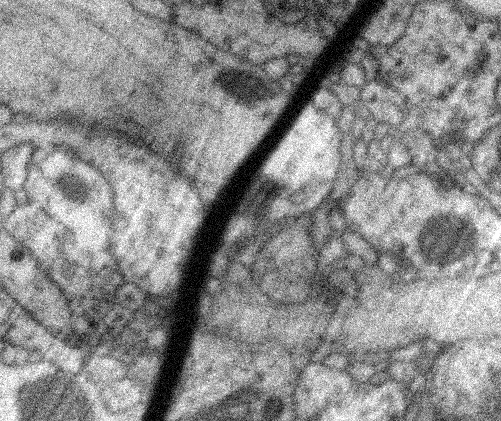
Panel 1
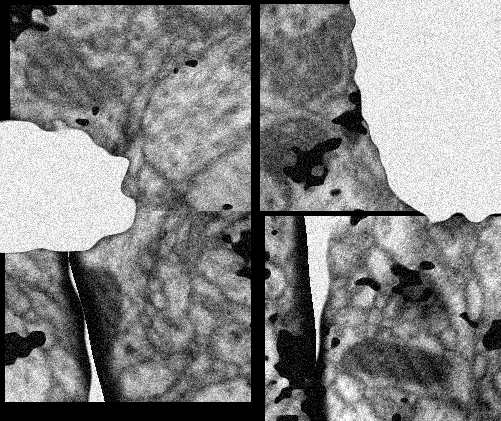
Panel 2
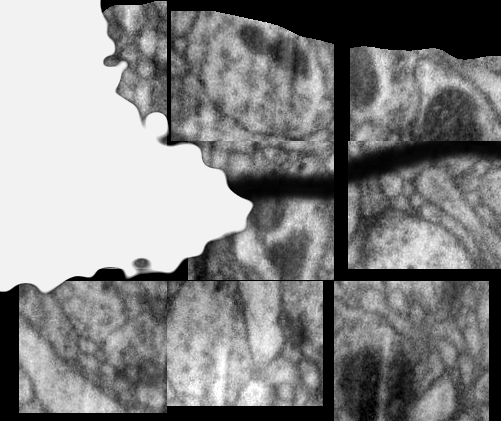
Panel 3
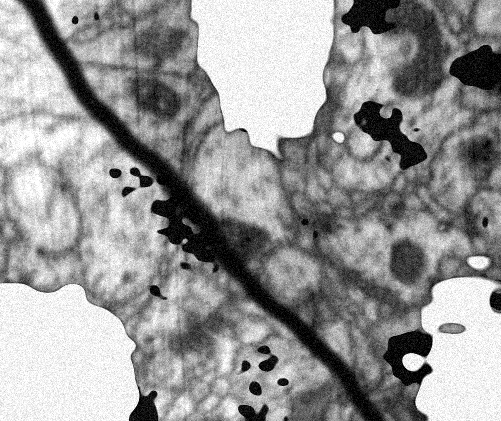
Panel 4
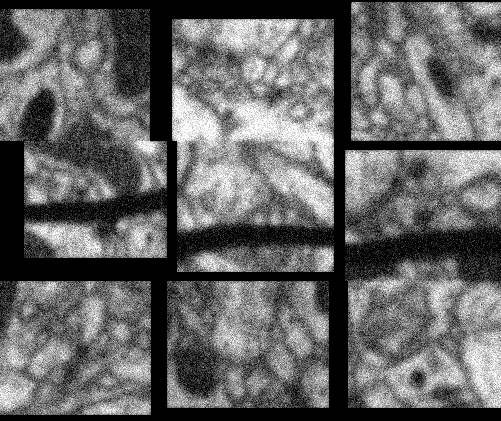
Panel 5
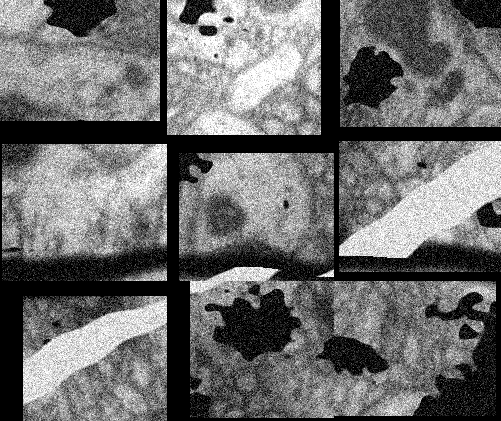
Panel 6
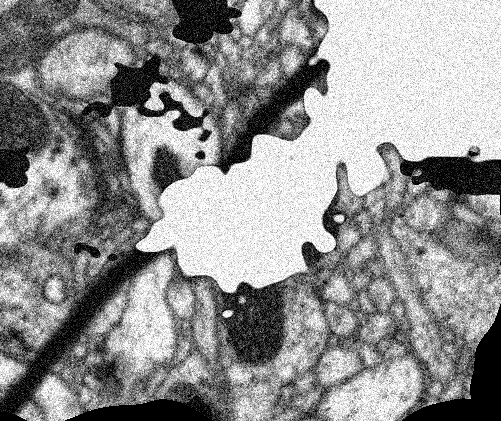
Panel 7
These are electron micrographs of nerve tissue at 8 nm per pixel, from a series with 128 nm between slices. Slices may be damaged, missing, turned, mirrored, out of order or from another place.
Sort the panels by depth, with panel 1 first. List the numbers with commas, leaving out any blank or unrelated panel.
1, 4, 6, 3, 7, 2, 5

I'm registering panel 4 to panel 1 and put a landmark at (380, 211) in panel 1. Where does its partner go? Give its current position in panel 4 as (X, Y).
(357, 244)

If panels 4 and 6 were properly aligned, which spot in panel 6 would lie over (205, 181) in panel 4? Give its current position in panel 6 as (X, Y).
(238, 205)

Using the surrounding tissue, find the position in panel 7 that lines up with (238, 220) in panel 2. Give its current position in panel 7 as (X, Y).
(410, 195)

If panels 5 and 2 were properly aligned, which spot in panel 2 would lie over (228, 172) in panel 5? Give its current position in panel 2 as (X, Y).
(323, 204)

